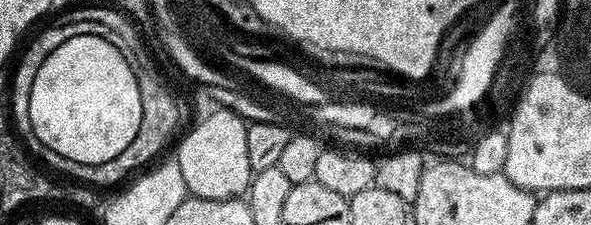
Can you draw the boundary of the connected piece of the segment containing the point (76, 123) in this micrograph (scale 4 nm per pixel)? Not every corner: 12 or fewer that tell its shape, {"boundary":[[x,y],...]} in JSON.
{"boundary":[[104,40],[44,64],[32,124],[72,160],[108,160],[140,124],[134,68]]}

